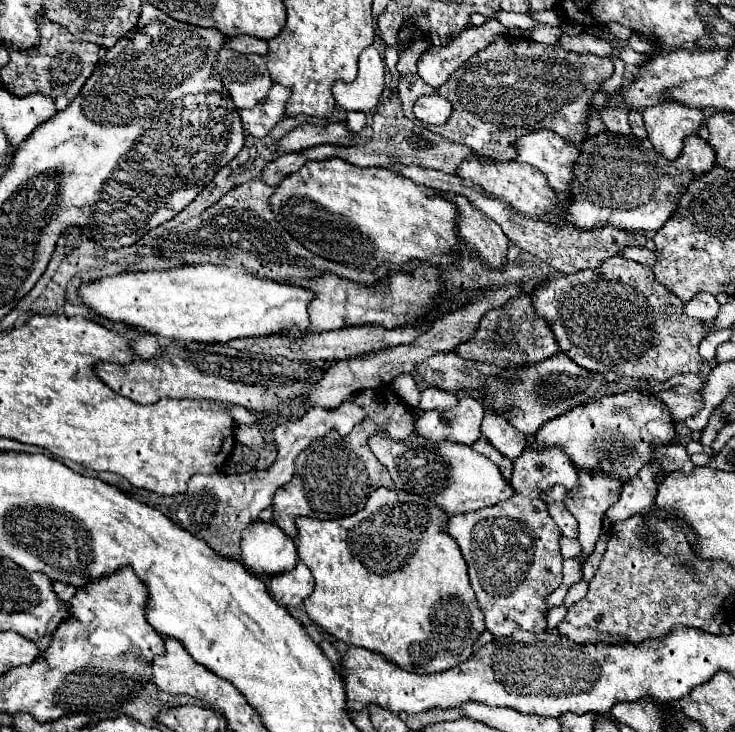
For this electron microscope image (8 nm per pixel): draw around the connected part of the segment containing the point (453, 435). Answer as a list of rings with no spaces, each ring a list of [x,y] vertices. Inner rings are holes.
[[[464,397],[458,401],[458,407],[448,411],[424,411],[414,429],[418,435],[432,441],[454,441],[472,445],[482,437],[480,423],[484,417],[484,407],[480,401],[472,397]]]

